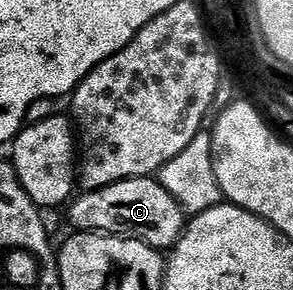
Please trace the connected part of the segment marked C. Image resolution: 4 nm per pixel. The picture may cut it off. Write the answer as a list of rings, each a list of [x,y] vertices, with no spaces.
[[[153,177],[124,179],[103,189],[78,194],[67,210],[74,232],[120,235],[123,239],[138,239],[158,249],[172,249],[181,240],[187,222],[186,210]]]

